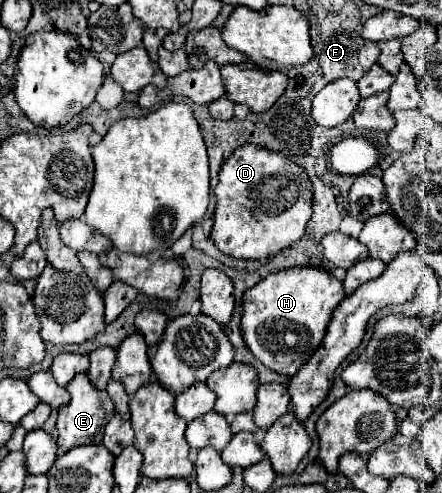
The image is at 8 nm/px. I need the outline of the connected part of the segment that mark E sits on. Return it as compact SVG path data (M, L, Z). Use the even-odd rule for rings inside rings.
M77 374L67 384L67 390L71 394L71 402L67 406L63 406L63 410L59 410L59 418L57 418L57 446L59 446L59 454L63 454L63 452L67 452L67 450L71 450L75 446L81 446L81 444L101 442L105 426L115 414L115 406L111 402L111 398L107 396L107 392L95 390L87 382L87 374Z

